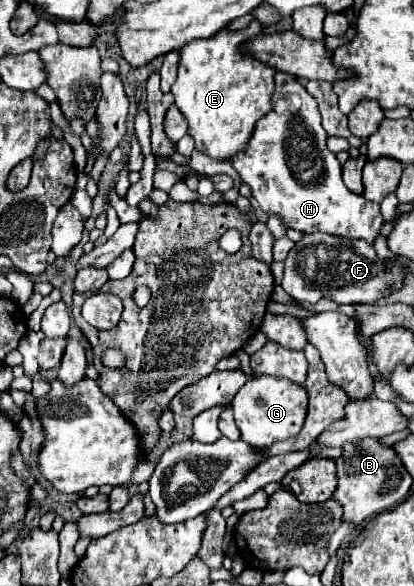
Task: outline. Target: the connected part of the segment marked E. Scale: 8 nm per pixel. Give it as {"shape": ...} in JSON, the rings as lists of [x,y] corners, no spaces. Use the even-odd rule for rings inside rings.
{"shape":[[[251,21],[247,29],[243,31],[225,31],[221,29],[217,35],[209,39],[195,39],[187,43],[181,49],[181,61],[179,61],[179,75],[177,81],[171,87],[171,93],[175,95],[175,105],[183,113],[183,117],[189,123],[189,135],[195,141],[195,149],[215,161],[227,161],[239,151],[247,147],[247,143],[253,137],[255,123],[265,117],[271,111],[271,95],[273,95],[273,75],[275,69],[267,63],[261,63],[245,53],[239,51],[239,45],[253,35],[261,33],[263,27],[257,21]]]}

